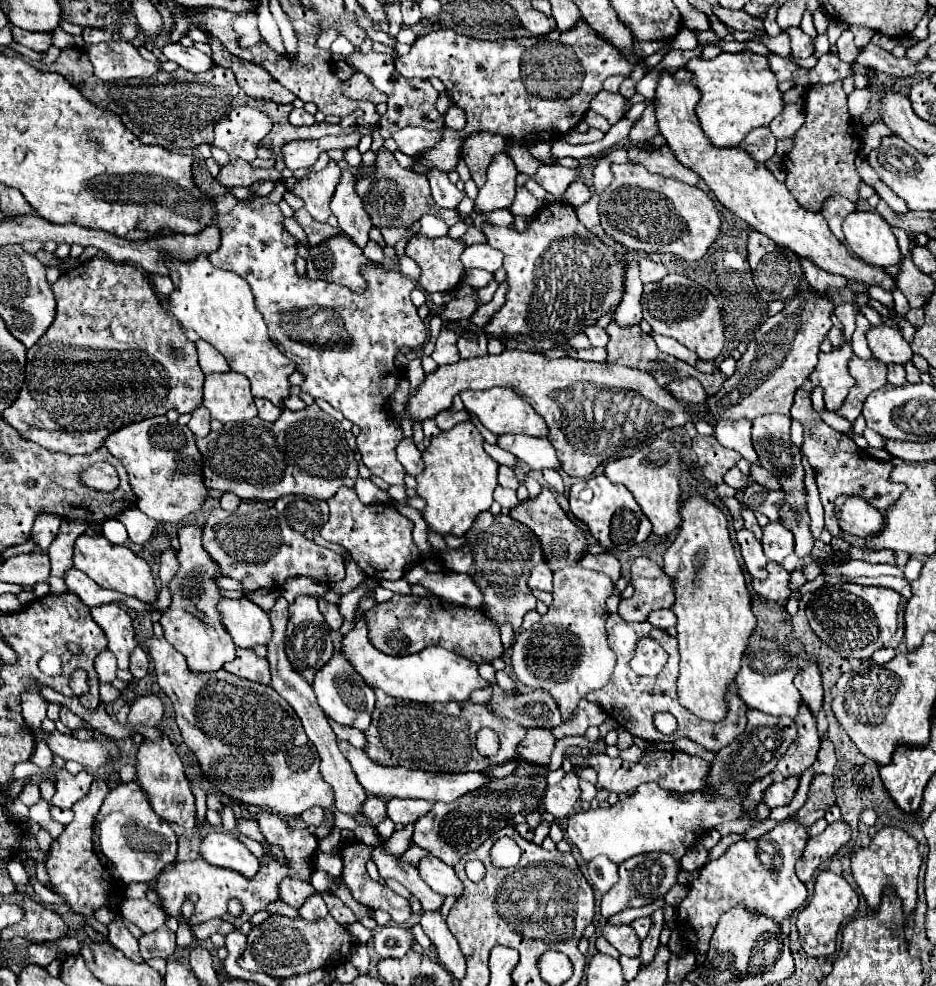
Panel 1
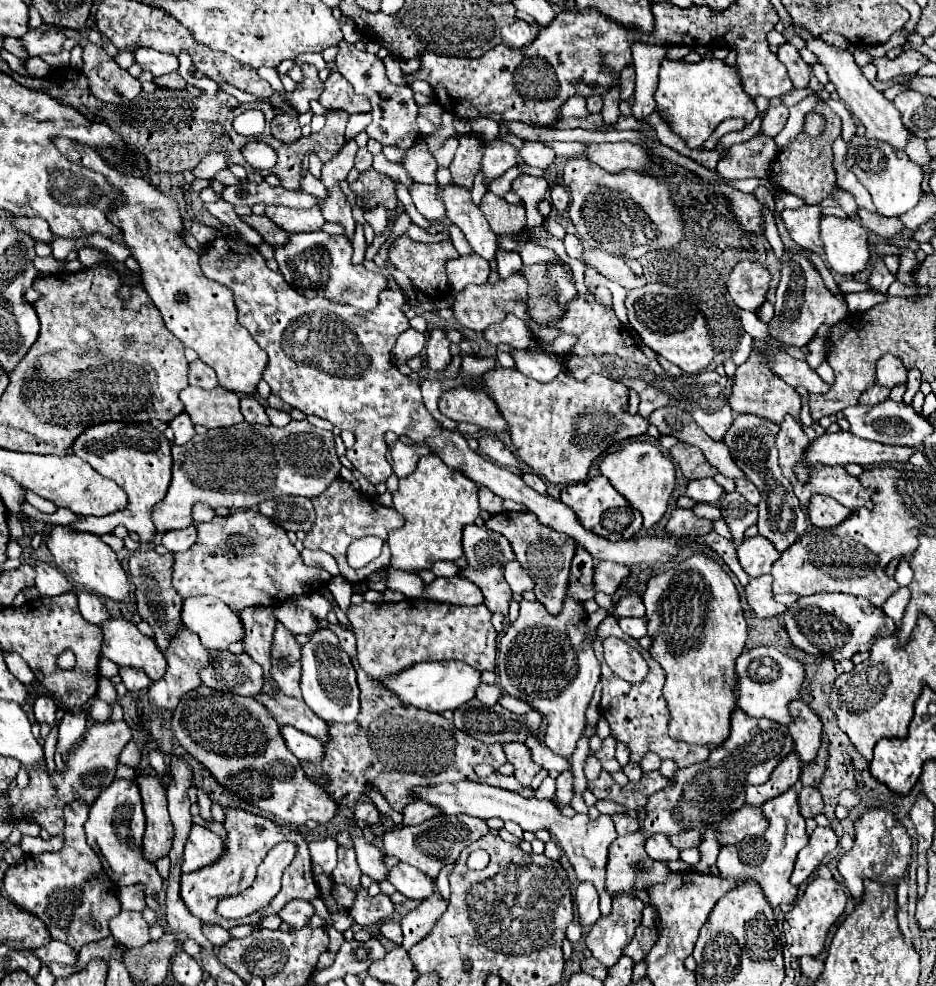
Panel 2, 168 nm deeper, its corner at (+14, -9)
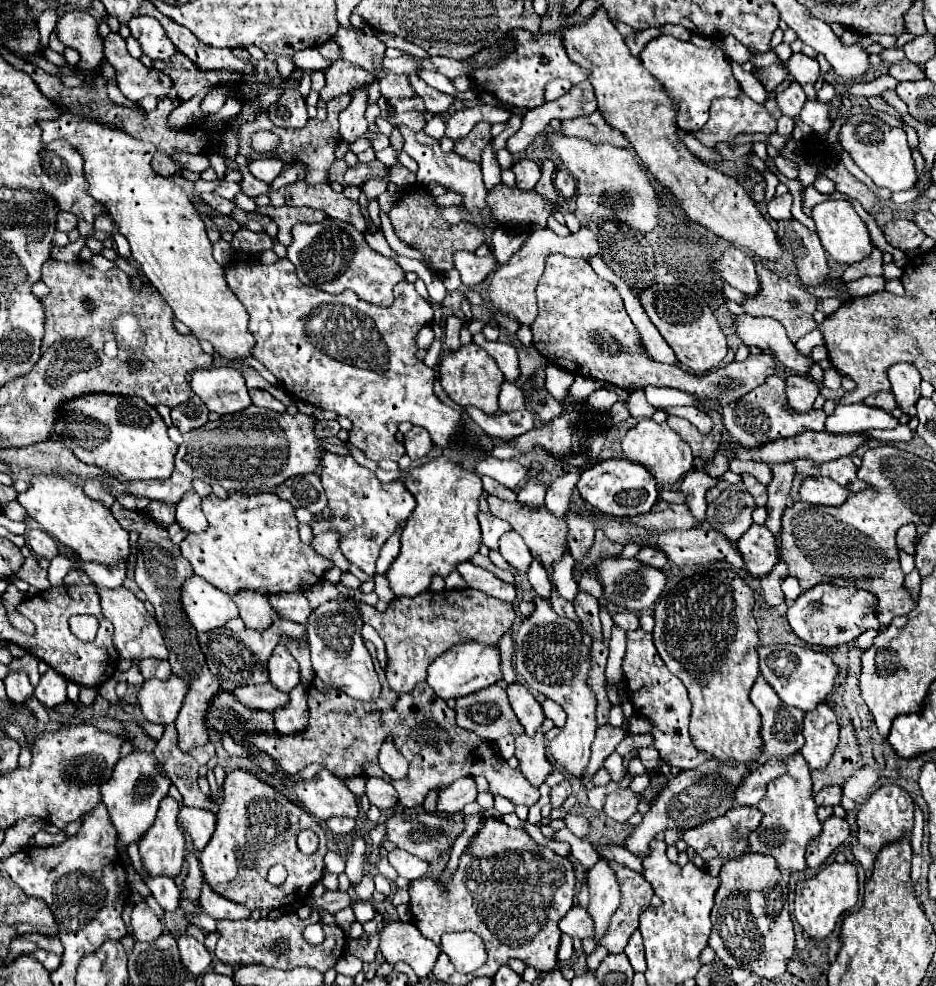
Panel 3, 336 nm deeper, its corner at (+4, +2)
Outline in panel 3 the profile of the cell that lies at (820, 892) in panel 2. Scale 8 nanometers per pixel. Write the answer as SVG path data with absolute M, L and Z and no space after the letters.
M831 863L815 877L799 881L795 887L795 917L811 939L825 939L835 929L839 915L857 903L857 871L851 863Z

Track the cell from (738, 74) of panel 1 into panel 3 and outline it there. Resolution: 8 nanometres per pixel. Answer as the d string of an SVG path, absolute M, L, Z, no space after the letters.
M659 35L645 45L641 53L641 63L663 83L665 93L677 105L677 121L681 125L679 129L687 133L699 131L699 127L707 123L713 99L741 95L741 85L731 71L729 59L717 47L699 49L693 43L685 43L669 35Z

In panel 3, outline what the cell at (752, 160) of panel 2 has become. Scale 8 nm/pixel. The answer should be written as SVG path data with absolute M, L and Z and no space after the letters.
M781 117L777 121L777 135L785 137L785 143L789 143L793 139L793 119L791 117Z

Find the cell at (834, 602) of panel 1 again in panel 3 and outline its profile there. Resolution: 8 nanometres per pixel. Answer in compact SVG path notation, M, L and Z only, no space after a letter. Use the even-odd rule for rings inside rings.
M821 583L801 593L797 601L787 609L787 621L799 639L821 647L851 643L855 637L869 629L883 629L883 625L875 619L875 595L855 587L835 587L833 583ZM813 605L821 607L815 609Z

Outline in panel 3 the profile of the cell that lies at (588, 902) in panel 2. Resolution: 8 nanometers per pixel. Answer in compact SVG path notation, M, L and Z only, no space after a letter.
M574 905L563 921L559 923L559 929L565 935L571 937L579 937L579 939L593 939L593 923L591 923L591 915L587 915L587 910L579 905Z

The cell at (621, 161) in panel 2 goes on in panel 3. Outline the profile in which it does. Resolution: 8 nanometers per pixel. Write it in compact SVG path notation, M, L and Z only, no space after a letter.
M599 111L587 115L587 117L577 117L571 121L563 121L561 133L567 137L579 137L579 139L589 139L593 143L611 143L615 147L629 147L627 137L621 135L621 131L611 129L603 115Z

